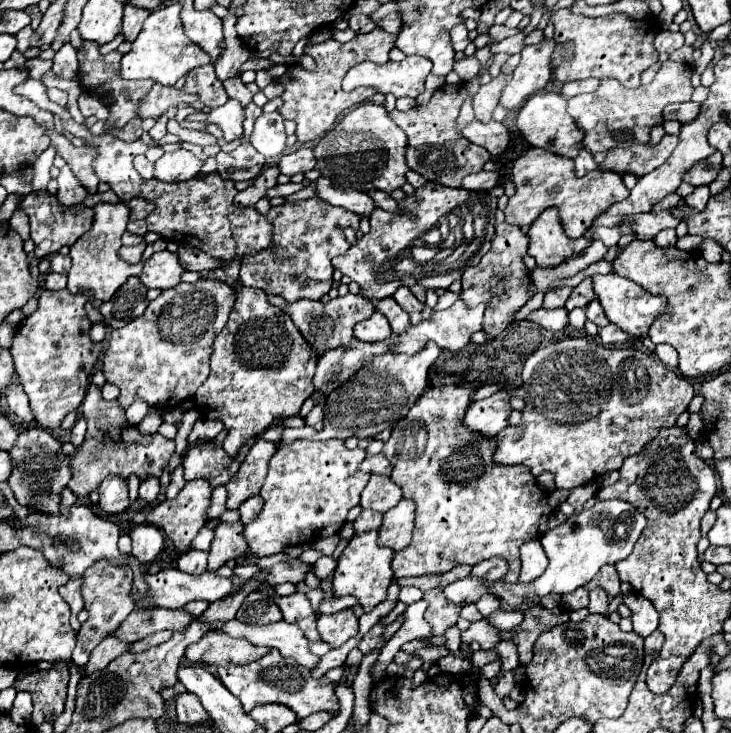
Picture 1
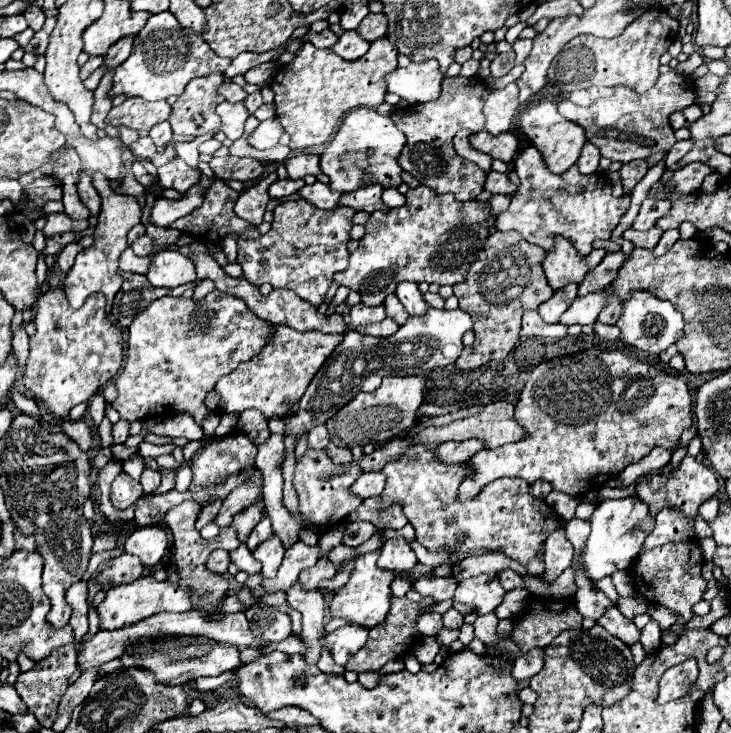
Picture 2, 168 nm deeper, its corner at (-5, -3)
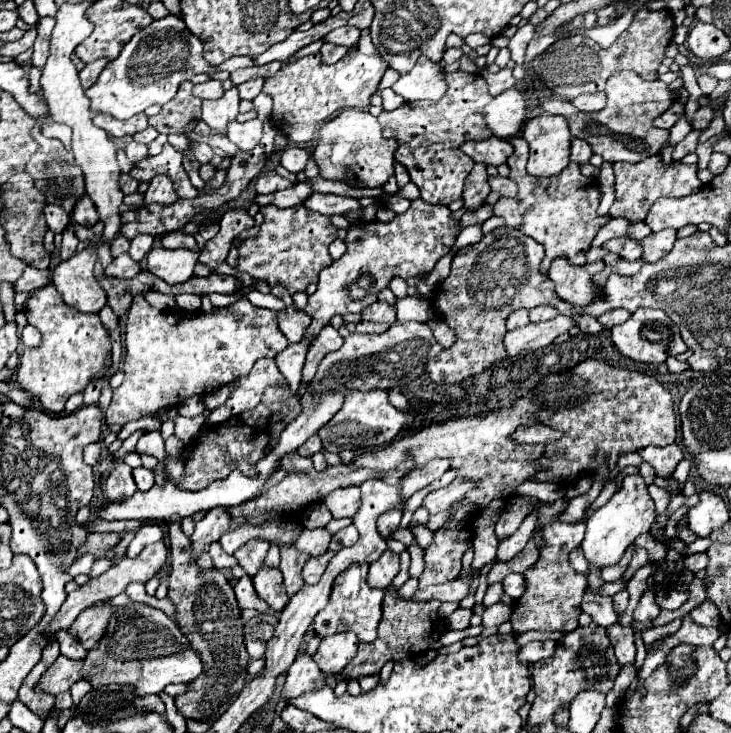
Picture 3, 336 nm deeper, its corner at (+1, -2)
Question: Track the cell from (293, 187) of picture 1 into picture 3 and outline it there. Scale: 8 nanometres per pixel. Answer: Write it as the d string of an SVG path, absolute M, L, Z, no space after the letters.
M265 171L265 173L259 175L259 179L255 183L255 189L257 189L257 193L265 193L267 195L267 193L275 193L275 191L287 189L291 185L293 185L291 181L279 177L275 171Z

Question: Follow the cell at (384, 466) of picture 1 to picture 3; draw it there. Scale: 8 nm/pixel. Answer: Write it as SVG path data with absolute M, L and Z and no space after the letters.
M339 487L331 491L323 503L331 511L333 519L353 517L359 509L359 487Z

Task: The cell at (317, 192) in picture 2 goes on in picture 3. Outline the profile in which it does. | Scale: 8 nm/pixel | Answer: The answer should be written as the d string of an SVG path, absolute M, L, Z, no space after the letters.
M297 183L289 189L277 191L277 193L269 193L269 195L257 195L253 199L253 203L265 207L265 205L277 205L277 207L293 207L293 205L301 205L303 199L307 199L311 195L311 185L307 183Z

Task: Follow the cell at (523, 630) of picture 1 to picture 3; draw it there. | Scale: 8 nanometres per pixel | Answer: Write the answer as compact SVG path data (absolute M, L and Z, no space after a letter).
M551 523L543 529L543 545L539 561L525 571L527 591L515 603L511 613L511 625L515 633L525 631L575 631L577 617L581 615L581 599L587 589L587 579L583 573L577 573L569 563L567 555L581 545L585 533L585 523Z

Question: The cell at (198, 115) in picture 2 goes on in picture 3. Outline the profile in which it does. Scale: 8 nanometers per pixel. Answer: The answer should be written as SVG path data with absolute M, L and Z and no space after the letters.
M183 81L177 95L169 103L165 103L155 117L149 117L149 125L165 135L191 133L199 121L199 115L201 115L201 111L199 111L201 99L193 97L191 89L193 89L193 83Z

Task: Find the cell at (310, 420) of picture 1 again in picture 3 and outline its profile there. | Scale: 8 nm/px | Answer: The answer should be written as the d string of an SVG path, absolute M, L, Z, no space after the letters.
M319 435L309 437L309 439L297 449L297 453L299 453L301 457L311 457L311 455L315 455L317 451L321 451L321 439L319 439Z

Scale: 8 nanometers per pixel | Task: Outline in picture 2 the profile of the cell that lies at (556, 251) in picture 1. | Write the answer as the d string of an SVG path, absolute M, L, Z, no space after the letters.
M555 236L553 250L549 250L543 260L543 270L549 286L553 290L559 290L569 282L579 284L583 276L593 270L605 254L605 250L593 250L589 256L581 256L569 240L565 240L563 236Z

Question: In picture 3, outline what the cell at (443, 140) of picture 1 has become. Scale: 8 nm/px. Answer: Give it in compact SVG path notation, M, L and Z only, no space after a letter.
M447 73L447 93L439 101L413 101L403 103L393 111L383 111L379 123L387 139L397 141L395 161L403 163L411 181L419 187L421 199L431 205L449 205L463 193L463 183L473 169L473 159L459 147L465 141L483 141L493 133L485 123L483 107L493 99L487 81L479 73Z

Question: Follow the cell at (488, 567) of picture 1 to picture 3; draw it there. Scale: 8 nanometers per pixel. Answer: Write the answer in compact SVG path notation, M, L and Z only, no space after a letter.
M511 573L503 579L503 587L505 587L505 593L511 599L519 599L525 593L525 577L517 575L517 573Z

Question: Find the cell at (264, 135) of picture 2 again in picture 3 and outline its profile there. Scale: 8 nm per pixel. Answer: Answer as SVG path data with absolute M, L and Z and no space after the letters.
M251 119L251 121L245 121L245 123L231 121L227 125L229 141L235 143L243 151L251 151L251 147L255 147L259 143L261 135L263 135L263 123L259 119Z

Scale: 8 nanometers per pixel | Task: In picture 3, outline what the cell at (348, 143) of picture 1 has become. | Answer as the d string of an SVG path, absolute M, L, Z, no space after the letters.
M345 109L319 129L319 141L313 151L313 159L317 161L319 175L323 179L345 181L345 169L351 169L357 177L355 187L383 187L393 175L393 153L395 141L381 135L377 117L373 117L367 109Z

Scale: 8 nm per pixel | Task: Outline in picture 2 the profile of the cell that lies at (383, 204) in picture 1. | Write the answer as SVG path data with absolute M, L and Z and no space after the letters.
M371 184L371 186L365 186L365 188L357 190L357 192L343 194L341 196L341 204L343 206L351 206L357 212L359 210L365 210L365 212L375 212L375 210L389 212L389 208L381 200L381 192L383 192L383 188L379 184Z

